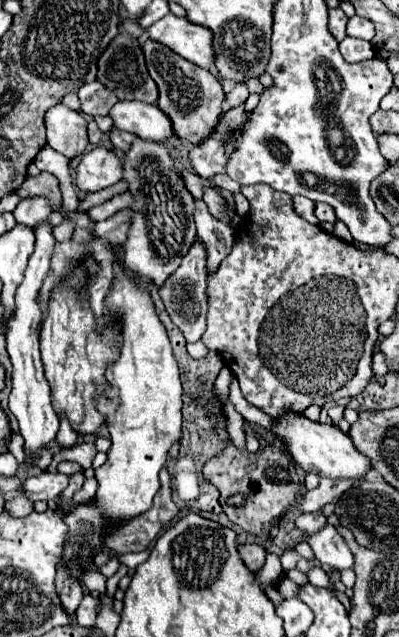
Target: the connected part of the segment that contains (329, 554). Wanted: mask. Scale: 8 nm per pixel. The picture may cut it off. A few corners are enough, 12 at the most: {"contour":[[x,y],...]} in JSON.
{"contour":[[332,525],[308,543],[322,565],[350,569],[354,557]]}

